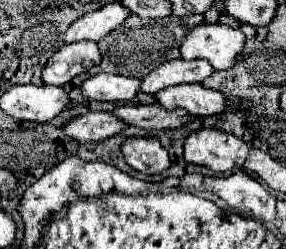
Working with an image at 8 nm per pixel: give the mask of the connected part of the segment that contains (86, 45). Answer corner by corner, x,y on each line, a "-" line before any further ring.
79,41
79,43
65,43
55,55
51,55
49,63
45,63
41,71
43,83
49,85
63,85
69,83
75,75
85,73
89,67
101,61
97,43
93,41

